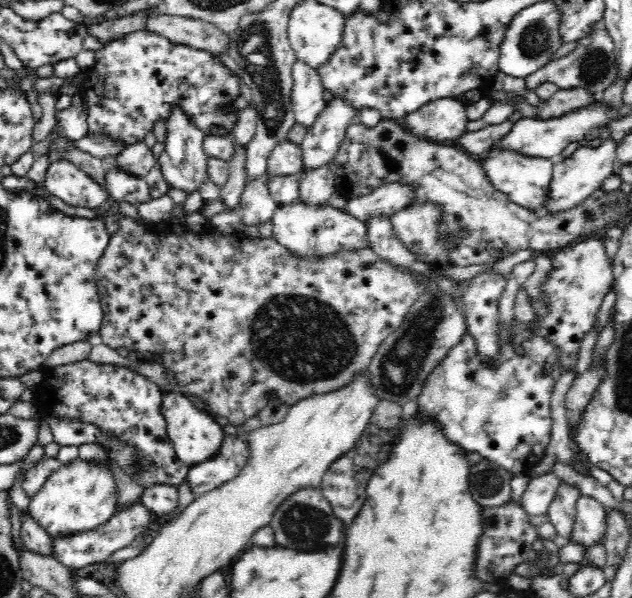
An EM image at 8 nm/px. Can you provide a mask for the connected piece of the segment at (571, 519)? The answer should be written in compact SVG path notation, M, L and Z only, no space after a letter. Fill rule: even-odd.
M562 481L558 486L557 494L548 506L547 512L549 521L557 529L557 536L573 540L575 519L577 518L576 504L581 495L577 487L573 487L567 482Z

